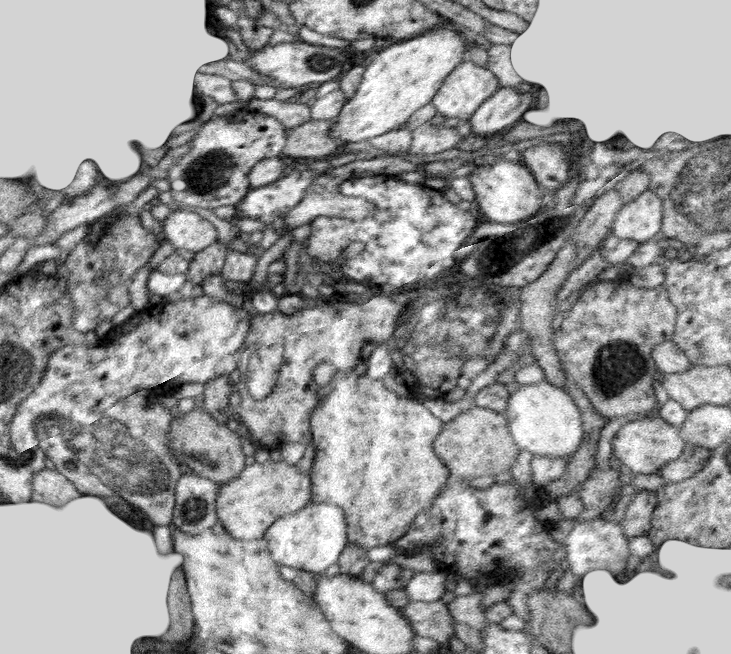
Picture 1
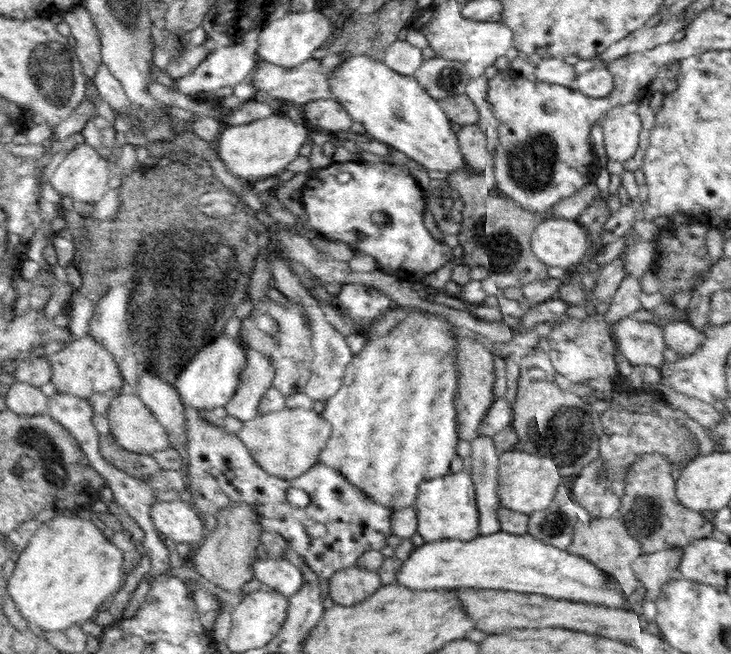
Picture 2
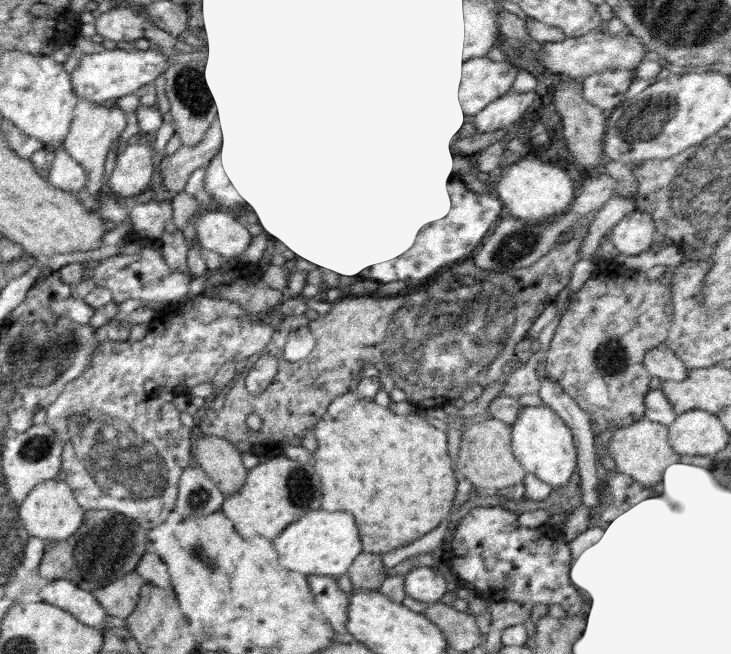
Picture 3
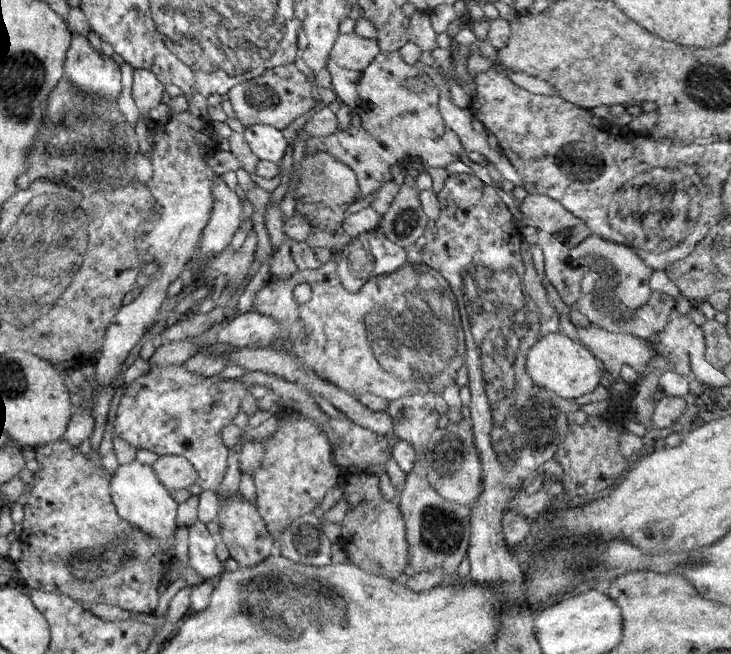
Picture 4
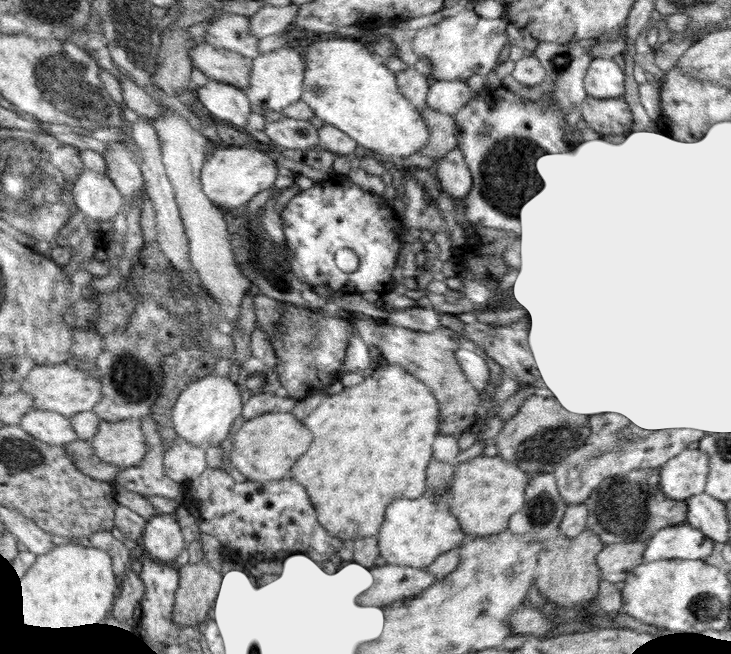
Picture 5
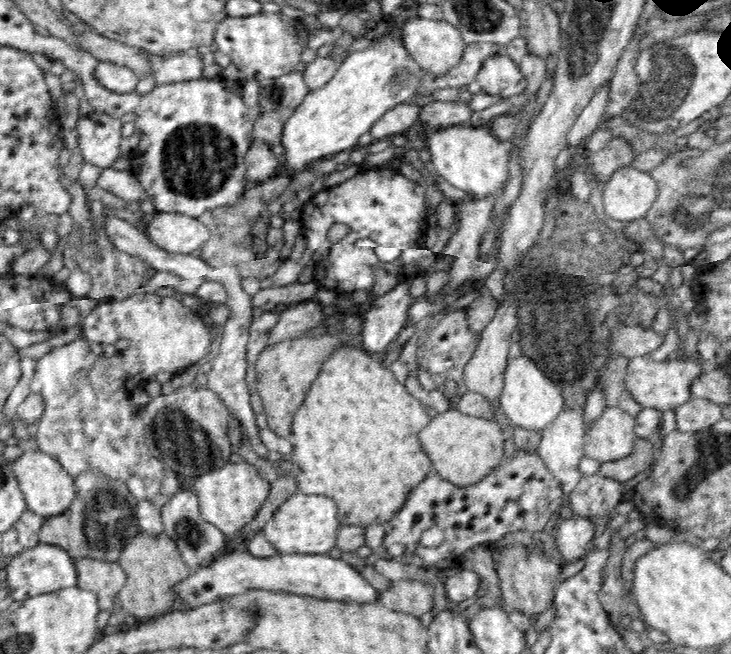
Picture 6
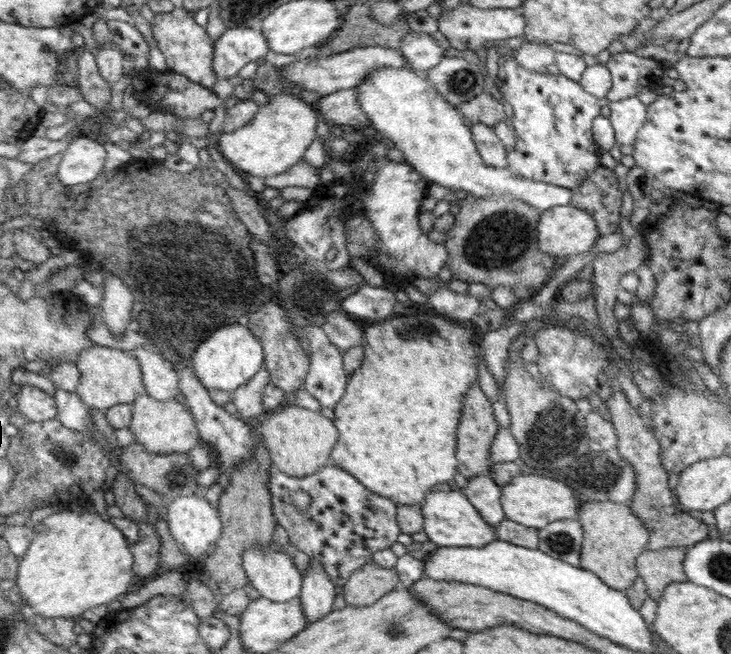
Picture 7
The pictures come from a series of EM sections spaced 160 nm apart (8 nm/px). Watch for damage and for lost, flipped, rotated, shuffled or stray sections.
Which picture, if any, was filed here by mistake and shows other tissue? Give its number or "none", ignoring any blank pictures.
4

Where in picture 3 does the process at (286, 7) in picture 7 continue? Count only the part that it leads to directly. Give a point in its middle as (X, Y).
(471, 86)

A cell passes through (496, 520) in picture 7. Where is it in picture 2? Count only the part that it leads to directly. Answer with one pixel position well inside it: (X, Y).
(482, 463)

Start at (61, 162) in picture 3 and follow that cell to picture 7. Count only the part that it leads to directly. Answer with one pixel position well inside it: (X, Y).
(404, 107)

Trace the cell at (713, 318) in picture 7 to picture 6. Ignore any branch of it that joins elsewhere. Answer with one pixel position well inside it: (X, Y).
(89, 423)

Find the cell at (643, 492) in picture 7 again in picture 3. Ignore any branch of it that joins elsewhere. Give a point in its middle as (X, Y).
(109, 545)

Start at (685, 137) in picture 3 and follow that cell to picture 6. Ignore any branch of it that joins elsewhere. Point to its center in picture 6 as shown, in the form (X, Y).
(679, 80)

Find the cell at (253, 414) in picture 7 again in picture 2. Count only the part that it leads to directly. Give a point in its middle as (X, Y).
(256, 378)

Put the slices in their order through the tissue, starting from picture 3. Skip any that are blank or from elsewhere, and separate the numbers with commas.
3, 1, 5, 6, 2, 7

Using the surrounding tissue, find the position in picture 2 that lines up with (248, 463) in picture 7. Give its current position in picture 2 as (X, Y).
(244, 468)

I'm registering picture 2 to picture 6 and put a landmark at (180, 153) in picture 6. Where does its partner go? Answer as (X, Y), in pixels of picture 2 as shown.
(543, 158)

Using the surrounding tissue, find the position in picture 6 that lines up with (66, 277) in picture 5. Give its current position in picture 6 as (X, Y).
(678, 283)

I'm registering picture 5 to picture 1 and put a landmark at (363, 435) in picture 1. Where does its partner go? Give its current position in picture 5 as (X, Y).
(369, 436)

